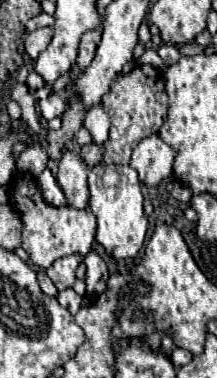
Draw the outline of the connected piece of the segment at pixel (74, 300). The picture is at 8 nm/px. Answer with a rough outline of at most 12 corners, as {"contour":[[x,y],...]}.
{"contour":[[72,288],[58,294],[62,308],[76,314],[82,306],[82,296]]}

